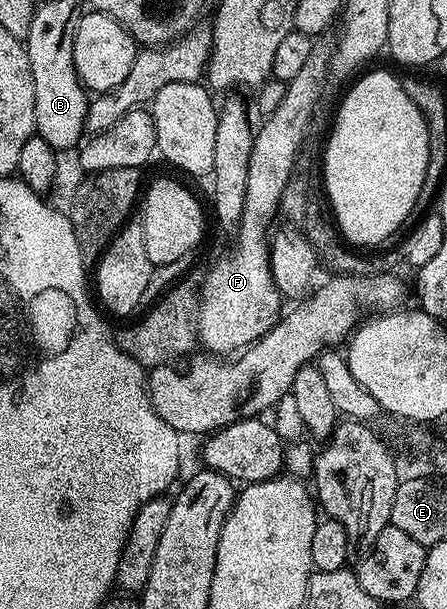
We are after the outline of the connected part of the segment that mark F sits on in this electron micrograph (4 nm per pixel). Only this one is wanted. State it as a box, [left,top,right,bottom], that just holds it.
[197,36,336,356]

